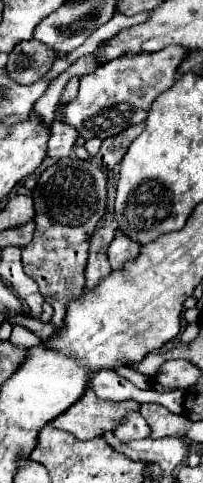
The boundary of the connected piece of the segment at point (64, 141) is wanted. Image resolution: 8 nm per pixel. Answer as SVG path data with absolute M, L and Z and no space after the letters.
M54 121L50 129L50 139L48 139L48 157L56 157L56 159L68 157L74 149L76 137L78 137L76 129L72 129L66 123Z

